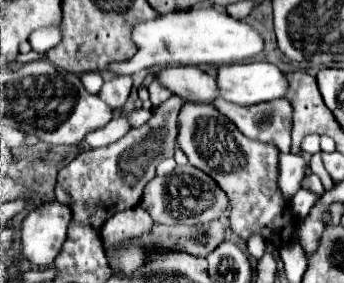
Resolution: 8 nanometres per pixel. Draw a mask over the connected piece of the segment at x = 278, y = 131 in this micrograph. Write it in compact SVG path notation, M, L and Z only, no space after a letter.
M218 99L214 107L226 115L234 125L250 139L276 145L282 153L290 151L290 129L292 129L292 105L288 99L256 103L250 107L234 105Z

